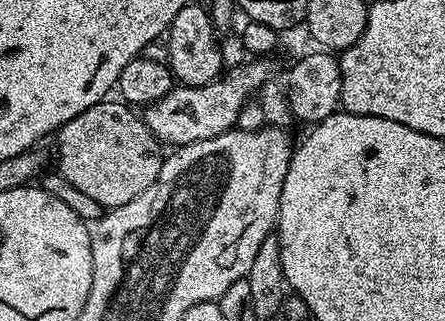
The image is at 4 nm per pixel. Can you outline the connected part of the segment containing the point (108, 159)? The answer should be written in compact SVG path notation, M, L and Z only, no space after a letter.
M104 100L85 108L81 116L69 120L54 135L55 154L59 157L57 173L73 188L85 192L92 200L97 200L104 208L114 208L129 204L161 172L165 157L164 147L155 134L139 118L134 109L122 100Z

